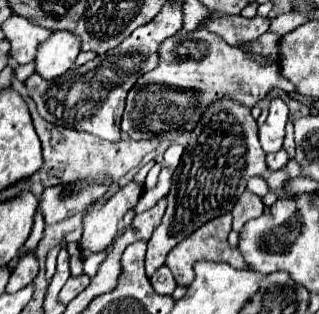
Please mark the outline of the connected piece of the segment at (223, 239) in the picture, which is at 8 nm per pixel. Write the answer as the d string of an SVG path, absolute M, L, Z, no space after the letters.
M222 214L210 222L206 222L204 226L200 226L198 230L194 230L188 238L184 238L166 258L166 266L172 270L174 280L178 286L188 286L194 278L194 262L198 260L214 260L214 262L226 262L234 268L248 268L248 264L244 262L242 254L238 252L238 248L232 248L228 244L228 232L232 230L232 214Z

